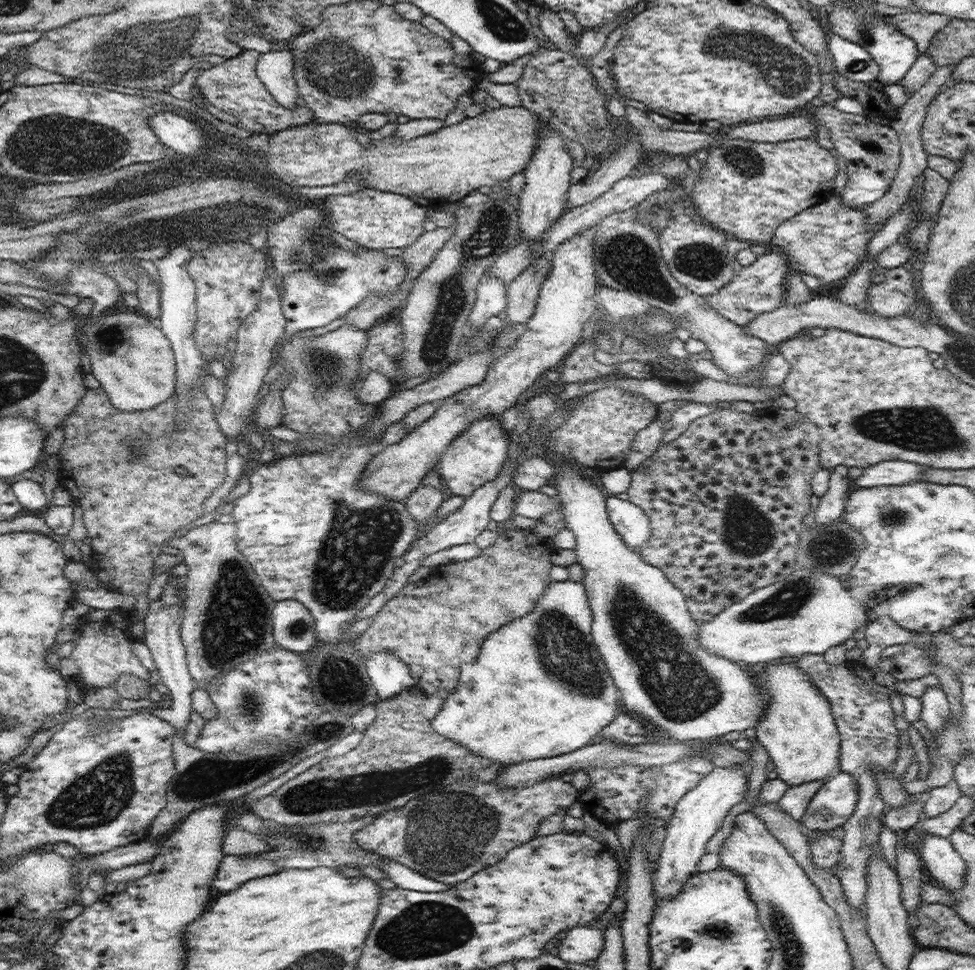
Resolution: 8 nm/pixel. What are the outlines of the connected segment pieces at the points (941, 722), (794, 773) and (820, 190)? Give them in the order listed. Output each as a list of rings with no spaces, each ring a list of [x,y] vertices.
[[[940,685],[934,688],[929,686],[921,696],[921,701],[923,702],[921,719],[924,721],[926,728],[933,734],[942,733],[951,714],[946,693]]]
[[[794,663],[767,665],[754,681],[767,695],[768,706],[753,736],[768,752],[778,778],[793,787],[834,775],[840,769],[841,740],[827,696]]]
[[[814,136],[776,143],[722,139],[718,146],[709,149],[709,157],[702,163],[702,173],[694,183],[691,200],[702,222],[725,232],[728,239],[769,243],[784,220],[834,194],[834,178],[840,169],[841,161],[818,145]]]

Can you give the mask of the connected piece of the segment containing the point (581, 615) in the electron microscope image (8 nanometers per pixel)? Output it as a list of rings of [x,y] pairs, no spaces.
[[[583,582],[550,583],[546,587],[544,594],[534,605],[534,608],[526,616],[503,624],[499,630],[490,633],[486,640],[483,640],[478,658],[473,664],[468,665],[466,662],[461,664],[461,677],[458,684],[454,692],[449,693],[447,699],[444,700],[441,711],[432,719],[432,729],[436,733],[454,741],[454,743],[466,747],[470,753],[474,753],[478,757],[488,758],[492,763],[500,763],[500,765],[506,765],[506,767],[522,761],[546,759],[570,753],[592,743],[592,739],[600,735],[602,730],[614,720],[621,703],[619,690],[616,688],[608,667],[598,652],[597,646],[593,643],[591,624],[592,611],[589,607],[589,597],[587,592],[585,592]]]

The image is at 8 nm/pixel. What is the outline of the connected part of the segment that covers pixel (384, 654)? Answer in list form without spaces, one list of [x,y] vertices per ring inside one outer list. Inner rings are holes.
[[[389,650],[375,652],[364,662],[379,701],[394,698],[415,684],[408,666]]]

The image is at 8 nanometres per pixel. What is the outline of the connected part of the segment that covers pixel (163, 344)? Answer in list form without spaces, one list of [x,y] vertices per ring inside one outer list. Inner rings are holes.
[[[114,314],[89,325],[84,330],[82,350],[90,356],[91,373],[118,410],[148,410],[174,394],[177,362],[170,340],[157,324],[138,314]]]

